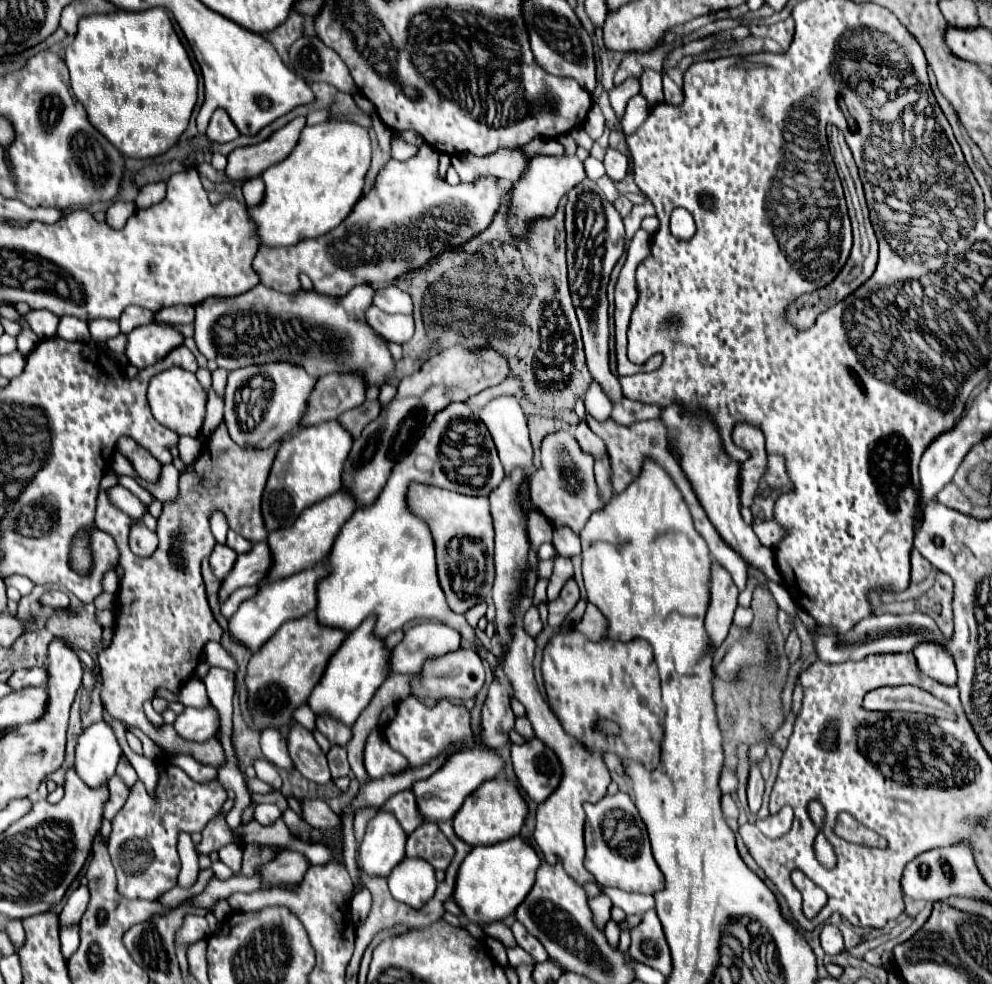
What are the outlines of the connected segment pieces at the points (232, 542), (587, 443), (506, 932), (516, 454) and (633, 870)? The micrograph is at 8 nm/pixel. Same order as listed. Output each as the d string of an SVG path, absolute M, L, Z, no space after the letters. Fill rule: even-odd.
M228 531L228 541L226 541L228 547L232 547L236 553L248 553L248 549L252 549L252 543L248 539L244 539L242 535L234 533L234 531Z
M578 423L578 425L576 425L574 437L576 437L578 445L580 445L588 455L592 455L594 459L602 459L602 457L607 454L604 441L602 441L596 433L592 433L586 423Z
M494 923L494 925L488 925L484 931L486 931L488 935L492 935L492 937L504 941L506 947L516 947L516 939L514 939L510 927L506 927L506 925L502 925L502 923Z
M496 397L486 407L480 409L480 419L486 423L490 435L494 439L494 443L496 443L498 457L502 461L504 473L508 475L514 469L522 469L524 471L524 479L522 479L522 483L518 485L518 491L516 491L516 501L518 501L518 505L522 509L524 525L528 527L528 515L530 515L530 511L536 509L532 505L532 499L530 499L530 479L532 479L532 473L536 473L536 467L534 467L534 453L532 453L530 433L528 433L528 425L526 425L526 417L522 413L522 407L520 407L516 397Z
M618 791L614 797L606 795L598 803L584 805L584 865L600 885L618 887L630 893L654 893L664 887L664 875L654 861L646 825L642 823L638 809L628 793Z

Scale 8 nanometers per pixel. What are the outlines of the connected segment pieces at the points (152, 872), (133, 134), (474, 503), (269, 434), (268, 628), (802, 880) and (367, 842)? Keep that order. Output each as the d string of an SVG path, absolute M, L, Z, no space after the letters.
M172 763L160 765L160 781L156 797L150 797L144 785L138 781L124 807L112 821L112 833L108 839L110 859L116 869L120 895L128 899L156 901L162 893L176 887L180 871L180 857L176 851L180 831L202 831L204 825L218 813L226 801L226 791L218 781L196 783L180 767Z
M146 9L138 13L118 11L80 19L78 33L72 45L66 49L66 65L70 69L72 91L84 105L90 123L124 157L158 157L174 147L180 135L186 131L198 97L198 75L164 9Z
M412 483L408 487L406 505L408 505L408 511L412 511L412 515L424 519L424 523L428 525L432 533L432 539L436 545L438 579L440 579L442 591L446 593L450 609L456 613L466 613L470 607L488 601L492 593L492 581L494 581L494 527L492 527L492 517L488 509L488 499L468 497L468 495L460 495L448 489Z
M268 363L268 365L252 365L228 375L226 399L224 399L224 423L228 425L230 437L242 447L270 447L278 439L286 439L288 435L298 431L298 423L304 415L308 395L314 387L316 379L310 377L304 369L292 367L288 363Z
M322 561L310 569L304 569L292 577L286 577L284 581L274 581L274 583L268 583L262 589L258 589L258 593L252 599L246 599L240 605L240 609L234 613L234 617L228 621L232 641L240 643L248 651L256 653L264 645L264 641L268 641L272 637L272 633L276 633L280 629L280 625L284 621L300 619L306 613L314 611L314 607L316 607L316 583L320 577L326 575L324 569L326 569L326 565Z
M794 871L792 873L792 883L802 893L802 899L804 899L802 911L804 911L804 915L808 919L816 917L824 909L828 895L816 883L812 883L804 873L800 873L800 871Z
M378 813L366 829L360 843L358 867L370 877L388 877L404 859L406 833L390 813Z

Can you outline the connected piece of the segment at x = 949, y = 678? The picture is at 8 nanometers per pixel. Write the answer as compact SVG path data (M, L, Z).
M920 643L914 649L918 667L922 673L926 673L928 677L944 683L944 685L956 685L958 675L956 675L956 667L952 657L948 655L948 651L944 651L938 645L932 643Z

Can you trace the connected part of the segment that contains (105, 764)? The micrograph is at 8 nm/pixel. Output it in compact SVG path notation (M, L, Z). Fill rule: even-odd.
M98 721L82 731L76 743L74 769L88 787L108 785L116 773L122 749L114 737L114 731L106 721Z

